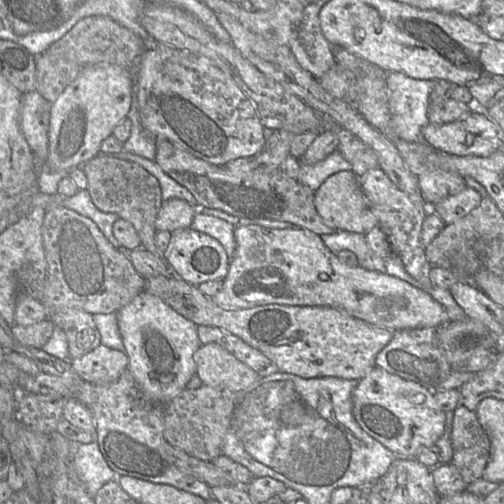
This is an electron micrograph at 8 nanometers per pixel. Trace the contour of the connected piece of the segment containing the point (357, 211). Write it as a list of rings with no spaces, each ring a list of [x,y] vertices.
[[[352,171],[331,175],[315,192],[314,202],[322,220],[336,230],[366,234],[378,226],[378,219],[368,206],[359,178]]]

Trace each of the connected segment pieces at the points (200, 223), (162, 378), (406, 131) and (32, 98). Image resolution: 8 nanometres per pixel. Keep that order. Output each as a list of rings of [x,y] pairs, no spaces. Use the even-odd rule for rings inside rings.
[[[199,208],[189,227],[193,230],[203,232],[221,243],[229,256],[230,264],[236,248],[234,237],[235,226],[215,216],[204,214]]]
[[[146,291],[138,294],[116,315],[129,358],[127,369],[150,400],[158,404],[169,403],[187,388],[187,383],[197,373],[194,354],[202,345],[197,325],[177,313],[162,299]]]
[[[392,71],[388,72],[386,83],[394,135],[407,142],[422,141],[422,130],[430,123],[429,97],[436,81],[414,79],[403,73]]]
[[[31,91],[22,96],[20,129],[34,156],[43,162],[48,156],[51,105],[37,91]]]

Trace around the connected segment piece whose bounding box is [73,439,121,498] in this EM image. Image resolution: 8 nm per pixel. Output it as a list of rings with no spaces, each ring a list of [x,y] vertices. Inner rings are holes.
[[[97,439],[88,444],[77,444],[73,474],[93,498],[105,483],[111,480],[118,481],[121,477],[106,462]]]

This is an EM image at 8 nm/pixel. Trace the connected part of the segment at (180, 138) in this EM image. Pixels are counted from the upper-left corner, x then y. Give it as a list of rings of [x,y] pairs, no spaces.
[[[152,37],[142,39],[143,53],[137,65],[137,100],[141,125],[154,139],[164,139],[192,156],[215,166],[264,150],[264,126],[253,101],[235,81],[204,56],[194,55]]]

